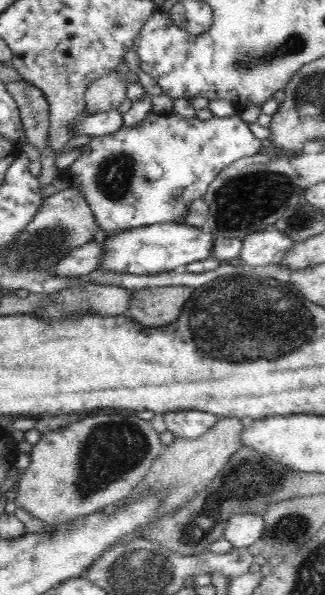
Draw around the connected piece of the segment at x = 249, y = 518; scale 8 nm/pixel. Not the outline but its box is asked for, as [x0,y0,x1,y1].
[223,514,265,549]

